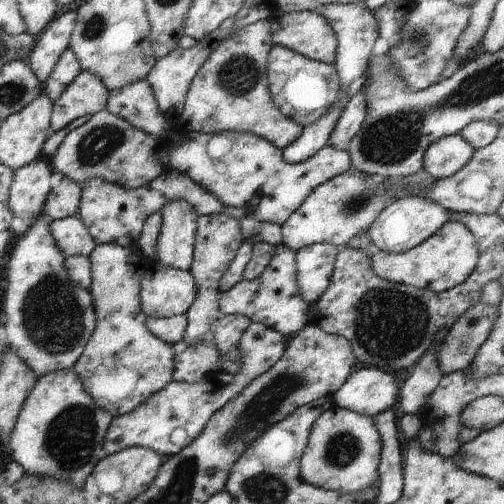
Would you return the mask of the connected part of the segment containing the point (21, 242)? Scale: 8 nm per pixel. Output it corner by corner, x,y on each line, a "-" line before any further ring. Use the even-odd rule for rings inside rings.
42,214
36,224
24,235
20,235
12,252
8,254
8,262
4,264
6,278
4,278
4,290
2,290
2,306
6,312
6,320
2,322
2,336
8,346
28,364
28,368
36,374
36,378
42,378
49,372
60,372
72,368
82,352
94,328
96,328
96,310
92,304
92,296
89,289
74,284
68,276
64,266
65,256
58,250
50,234
50,225
44,222

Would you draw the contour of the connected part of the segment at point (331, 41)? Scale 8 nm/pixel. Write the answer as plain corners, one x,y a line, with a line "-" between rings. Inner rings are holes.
279,11
272,20
274,44
318,62
334,64
337,36
323,16
315,11
299,11
292,14

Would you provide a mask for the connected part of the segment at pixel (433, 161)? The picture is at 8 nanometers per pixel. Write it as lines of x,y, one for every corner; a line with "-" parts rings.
460,133
444,136
426,149
422,166
432,179
451,177
468,164
474,151

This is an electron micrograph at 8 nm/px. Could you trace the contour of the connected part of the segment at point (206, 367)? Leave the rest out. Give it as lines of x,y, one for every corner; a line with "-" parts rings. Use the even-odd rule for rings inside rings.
212,339
188,346
174,356
172,382
197,383
206,376
222,371
218,346

